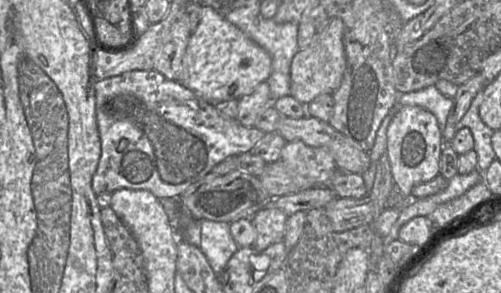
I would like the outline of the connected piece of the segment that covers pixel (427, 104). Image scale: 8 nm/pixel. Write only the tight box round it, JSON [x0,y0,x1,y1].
[398,86,454,129]

